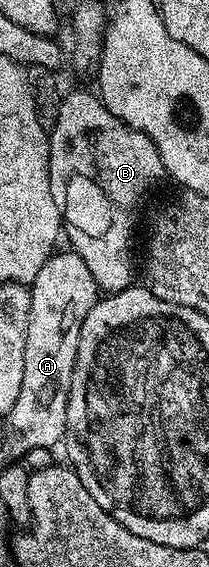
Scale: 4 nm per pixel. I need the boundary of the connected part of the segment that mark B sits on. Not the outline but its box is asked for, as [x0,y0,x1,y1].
[49,90,164,293]

